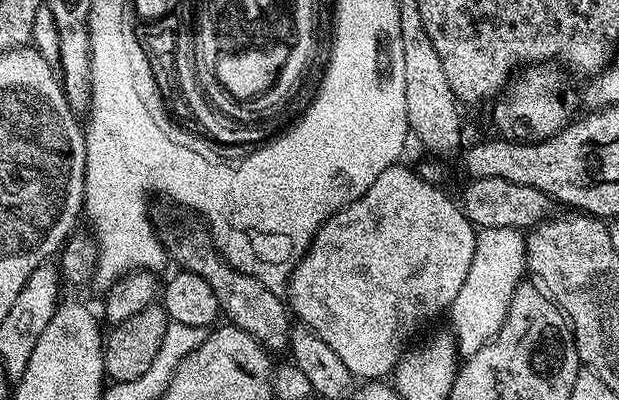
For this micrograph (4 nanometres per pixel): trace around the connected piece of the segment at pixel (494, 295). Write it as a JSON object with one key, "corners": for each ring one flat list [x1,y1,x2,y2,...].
{"corners":[[490,227,480,229,476,234,474,259,466,275,466,283,458,291,450,310,452,317,451,332,456,339,456,347,461,358,468,358,478,351,502,327,506,313,510,311,510,299,514,291,526,277,528,246,525,234,510,227]]}

